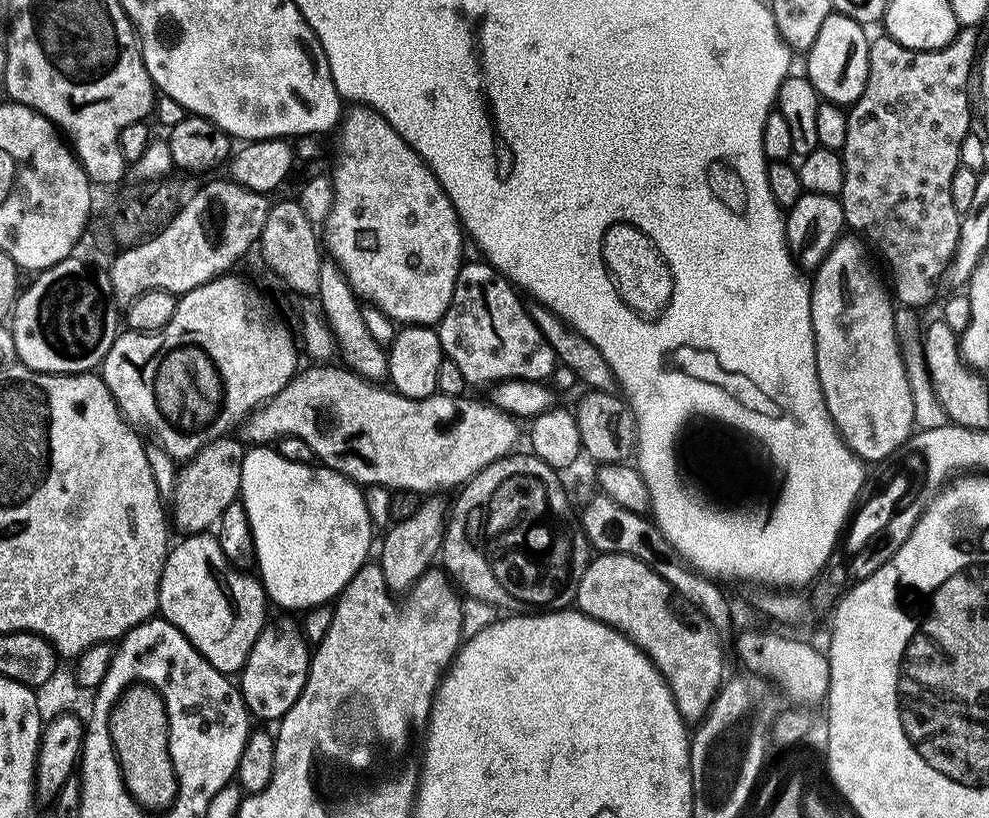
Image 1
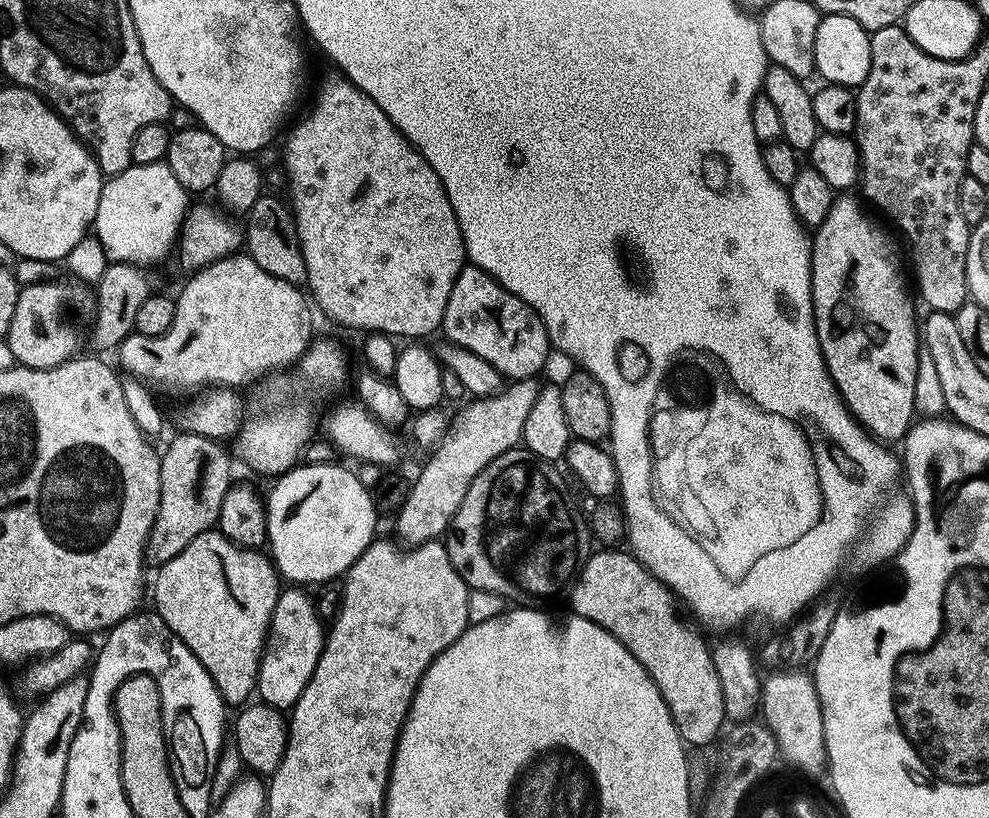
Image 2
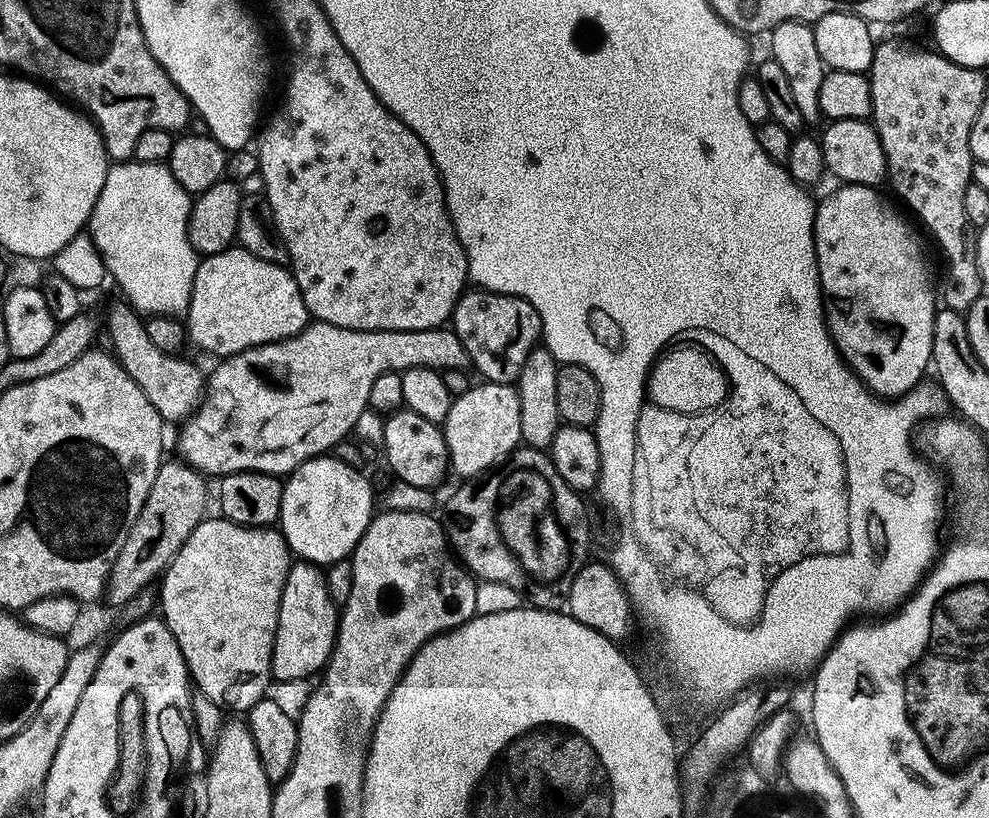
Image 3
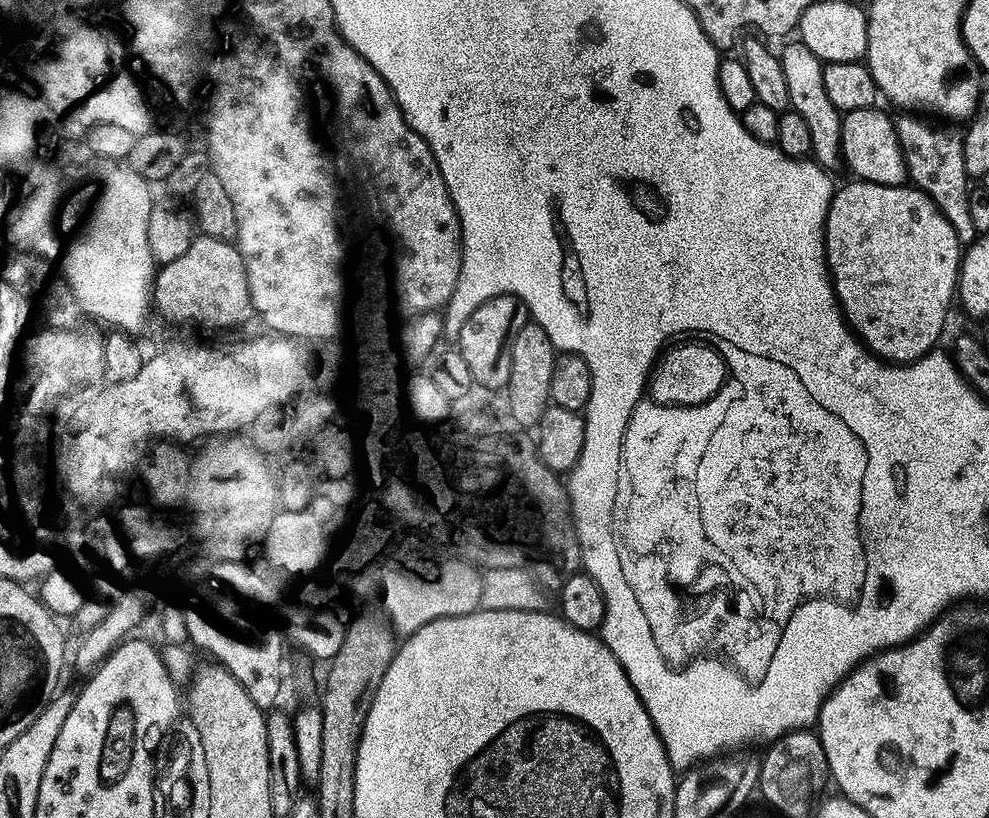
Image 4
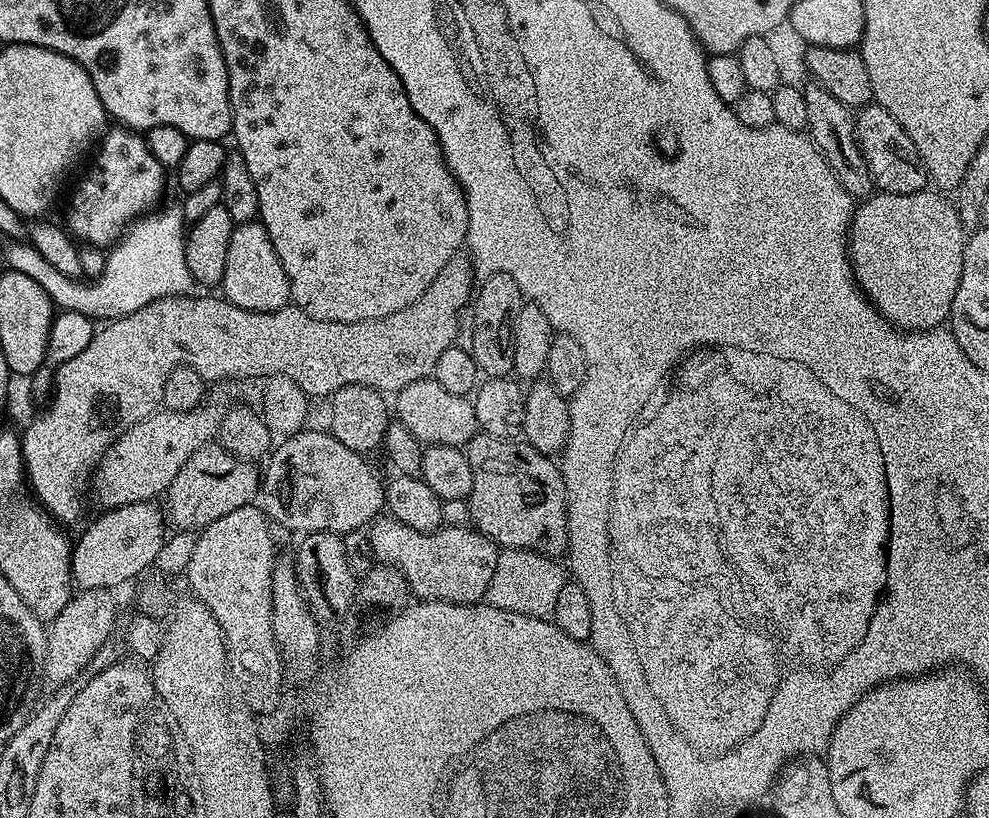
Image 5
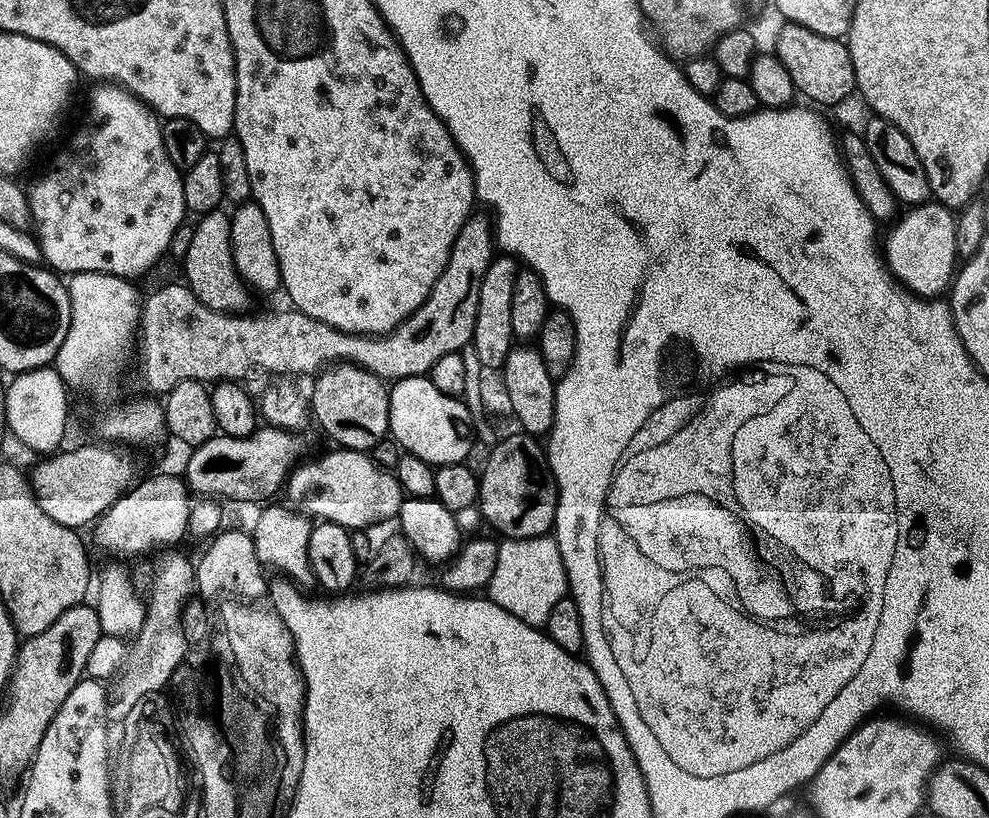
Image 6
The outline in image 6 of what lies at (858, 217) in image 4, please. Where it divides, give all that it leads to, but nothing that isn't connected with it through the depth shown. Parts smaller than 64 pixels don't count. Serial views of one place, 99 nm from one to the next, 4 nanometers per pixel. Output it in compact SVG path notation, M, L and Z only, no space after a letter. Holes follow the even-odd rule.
M935 202L917 204L909 207L905 212L908 213L904 217L901 215L891 225L893 228L889 230L888 237L885 240L883 237L884 262L892 271L892 275L911 292L925 298L939 297L949 291L958 268L956 216L953 209Z

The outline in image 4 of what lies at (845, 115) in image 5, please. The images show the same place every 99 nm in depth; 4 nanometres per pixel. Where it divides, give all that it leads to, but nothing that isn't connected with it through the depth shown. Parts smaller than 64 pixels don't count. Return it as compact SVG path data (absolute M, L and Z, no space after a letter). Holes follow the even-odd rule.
M799 42L786 45L784 52L779 53L779 58L782 62L782 72L786 74L786 86L790 89L791 111L802 114L802 118L806 118L806 126L810 126L810 134L814 141L812 151L816 163L825 170L843 169L845 167L842 152L844 117L830 100L830 94L826 92L824 61L816 57L814 50Z

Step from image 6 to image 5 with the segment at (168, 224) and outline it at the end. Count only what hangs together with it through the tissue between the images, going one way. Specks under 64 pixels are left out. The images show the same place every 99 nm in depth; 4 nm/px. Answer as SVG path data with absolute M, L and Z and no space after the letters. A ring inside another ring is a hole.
M112 126L103 133L99 144L100 153L96 161L77 182L68 200L66 228L77 241L85 240L88 243L85 245L112 246L133 221L151 213L161 203L159 200L164 192L166 170L158 158L150 154L147 139L139 131Z

